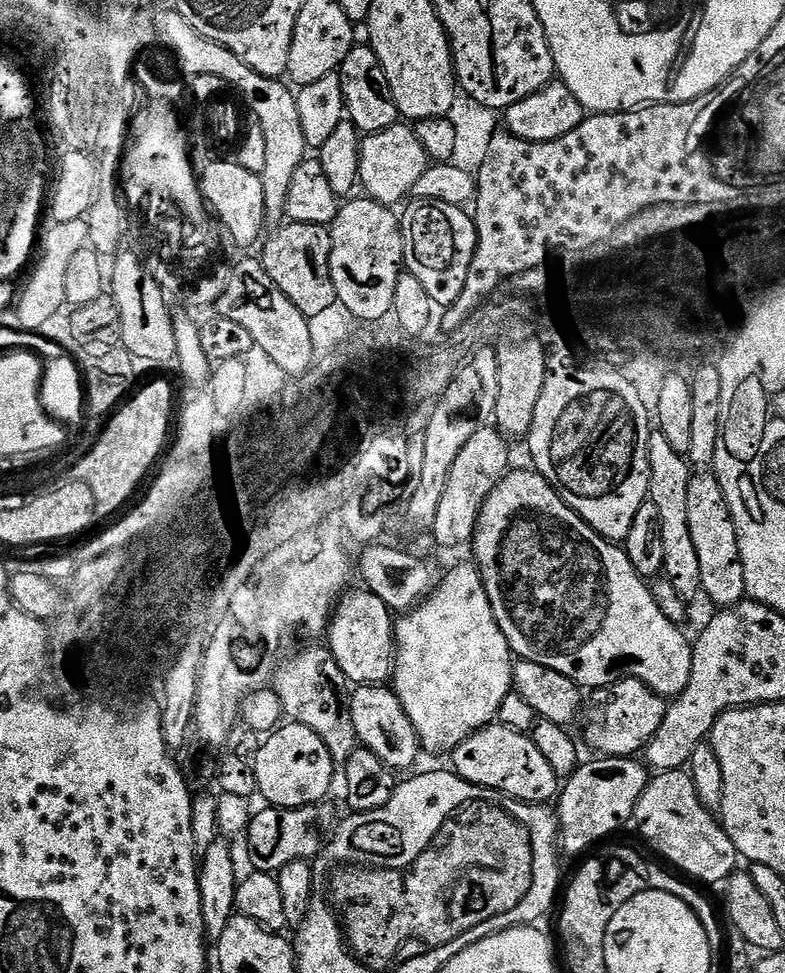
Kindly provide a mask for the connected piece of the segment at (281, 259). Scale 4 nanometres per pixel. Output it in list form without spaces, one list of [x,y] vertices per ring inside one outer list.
[[[284,222],[273,232],[276,233],[263,241],[262,263],[266,274],[274,278],[274,286],[278,286],[278,290],[282,290],[282,294],[286,294],[286,298],[290,298],[290,302],[294,302],[304,316],[314,316],[333,306],[337,298],[334,282],[330,278],[331,231],[306,222]]]

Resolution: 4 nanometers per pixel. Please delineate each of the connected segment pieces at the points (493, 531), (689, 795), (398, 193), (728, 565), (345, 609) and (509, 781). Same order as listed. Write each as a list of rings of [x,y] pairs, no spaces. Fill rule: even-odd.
[[[535,470],[527,471],[509,471],[508,475],[498,482],[496,489],[484,499],[482,510],[477,515],[477,520],[474,523],[475,532],[470,537],[470,549],[472,548],[473,556],[471,559],[474,561],[484,583],[484,592],[488,595],[490,610],[494,614],[498,630],[506,638],[513,657],[529,660],[538,666],[546,666],[550,670],[558,670],[558,674],[570,678],[584,690],[599,690],[613,683],[619,674],[624,678],[642,681],[662,697],[675,698],[679,696],[681,692],[686,690],[686,686],[690,682],[690,670],[692,669],[692,644],[690,640],[684,637],[683,631],[685,629],[672,624],[662,614],[662,610],[658,610],[658,602],[654,602],[651,587],[646,583],[645,577],[636,573],[623,547],[599,536],[577,512],[570,510],[570,506],[566,506],[563,498],[544,481],[539,472]]]
[[[687,771],[661,772],[648,781],[642,798],[638,798],[634,824],[640,827],[648,844],[660,856],[665,856],[676,868],[681,868],[693,881],[723,885],[737,871],[738,853],[726,834],[723,824],[698,798],[694,782]]]
[[[397,122],[381,132],[365,135],[360,142],[360,183],[365,188],[367,199],[377,200],[380,204],[396,206],[399,200],[407,201],[412,196],[418,178],[430,166],[422,142],[418,142],[415,127],[404,122]]]
[[[696,474],[686,490],[686,518],[690,522],[690,539],[698,553],[700,587],[703,595],[716,603],[717,609],[733,608],[745,599],[744,568],[740,564],[740,551],[736,545],[736,527],[728,509],[722,486],[715,475]]]
[[[359,590],[353,596],[345,595],[335,607],[326,631],[326,647],[332,653],[342,674],[356,686],[380,686],[391,681],[396,667],[396,634],[394,616],[387,606],[373,592]]]
[[[499,722],[479,728],[470,738],[463,740],[450,759],[456,775],[466,782],[511,796],[523,804],[547,805],[557,799],[562,788],[561,777],[554,774],[554,766],[550,766],[546,754],[534,746],[531,735],[510,730]]]

